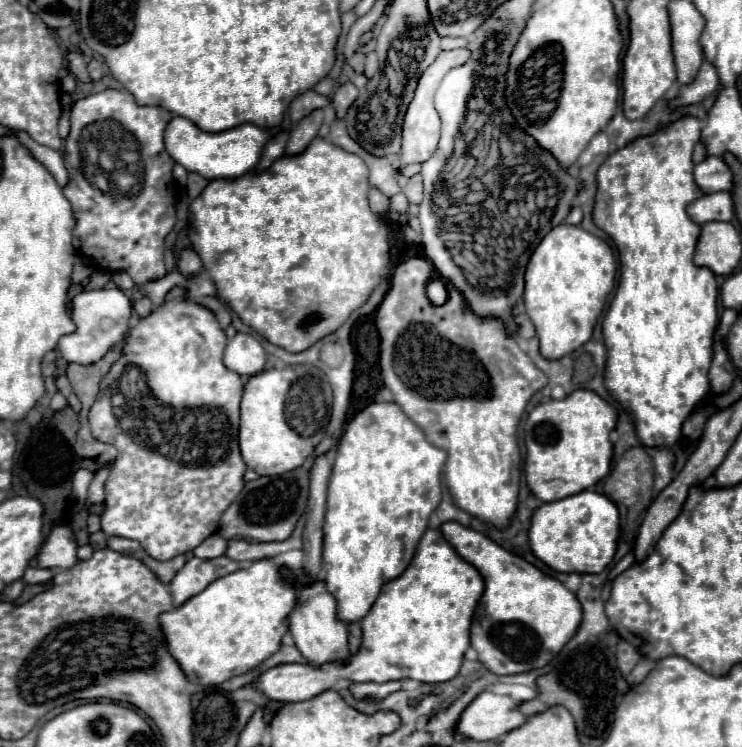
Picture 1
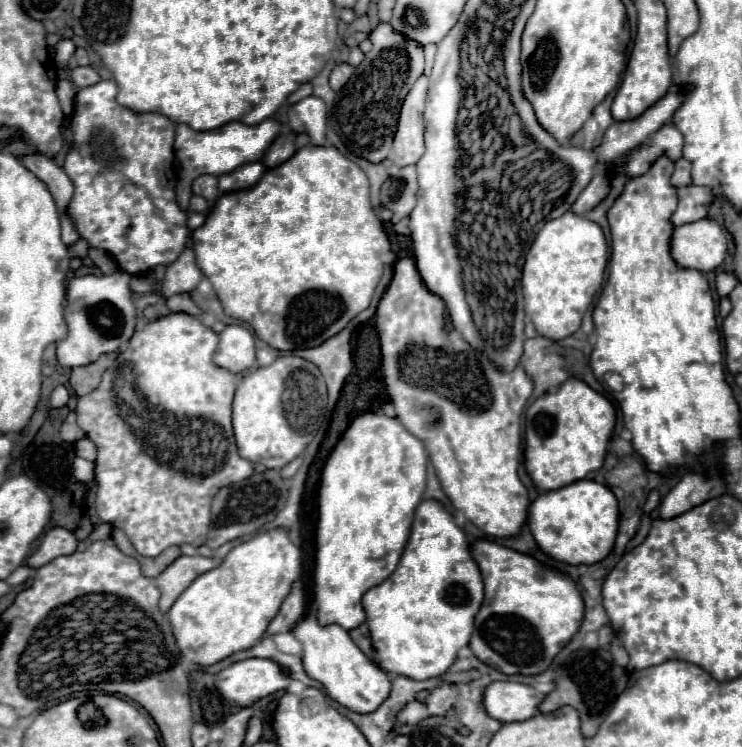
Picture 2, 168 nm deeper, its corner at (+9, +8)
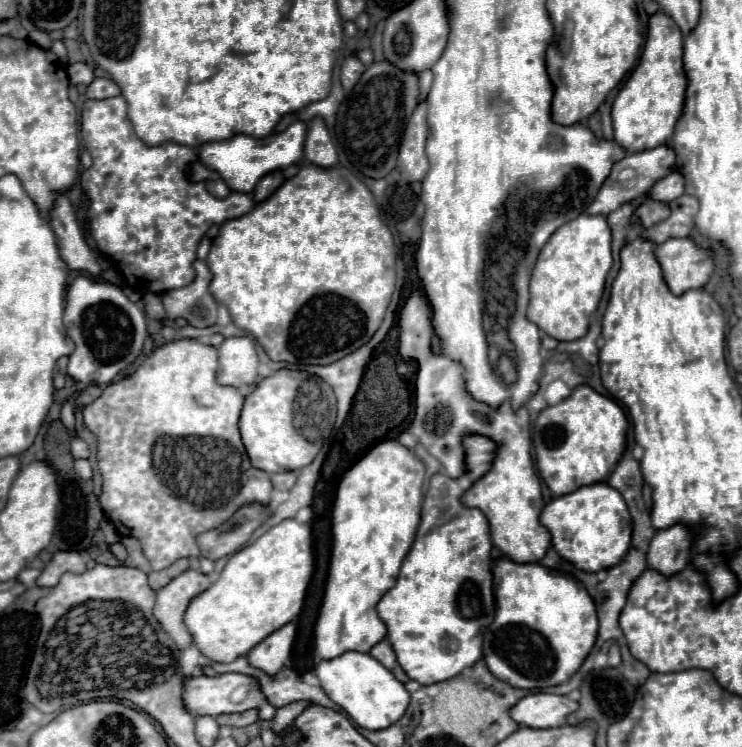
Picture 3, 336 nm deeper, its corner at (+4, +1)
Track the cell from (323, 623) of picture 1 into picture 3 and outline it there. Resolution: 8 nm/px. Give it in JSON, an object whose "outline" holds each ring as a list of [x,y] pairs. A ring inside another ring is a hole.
{"outline":[[[348,651],[336,659],[322,661],[314,669],[314,673],[320,679],[324,693],[364,729],[370,731],[386,729],[388,725],[396,723],[410,705],[410,693],[406,691],[404,683],[400,683],[392,675],[392,671],[388,671],[384,665],[380,665],[374,657],[366,653]]]}

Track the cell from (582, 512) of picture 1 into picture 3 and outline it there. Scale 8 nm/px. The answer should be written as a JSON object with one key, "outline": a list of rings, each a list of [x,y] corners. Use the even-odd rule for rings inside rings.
{"outline":[[[608,483],[586,485],[570,495],[556,497],[544,507],[540,523],[550,531],[552,547],[558,551],[558,555],[586,573],[596,573],[618,565],[630,549],[630,513],[622,495]]]}

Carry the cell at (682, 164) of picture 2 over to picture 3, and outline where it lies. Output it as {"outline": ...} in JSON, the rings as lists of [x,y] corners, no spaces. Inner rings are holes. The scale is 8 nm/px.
{"outline":[[[674,171],[668,177],[662,177],[660,181],[656,181],[656,185],[652,185],[652,189],[648,191],[648,197],[668,203],[680,197],[682,193],[684,193],[684,177]]]}

